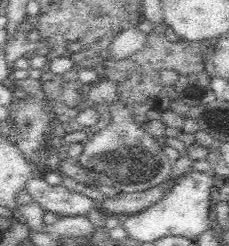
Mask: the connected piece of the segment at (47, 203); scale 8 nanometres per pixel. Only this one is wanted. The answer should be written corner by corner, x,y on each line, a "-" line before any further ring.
30,177
24,189
46,212
54,212
61,217
87,216
99,204
88,196
68,191
62,186
50,186
43,178

